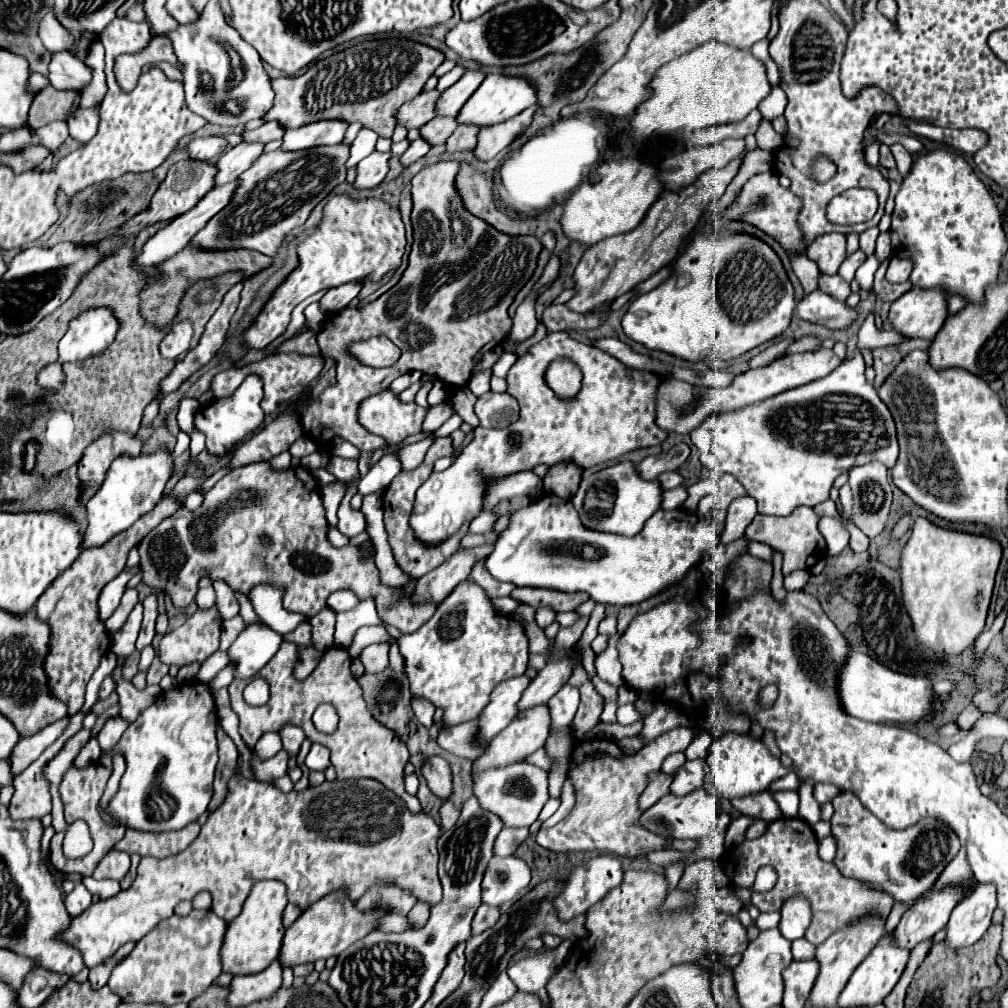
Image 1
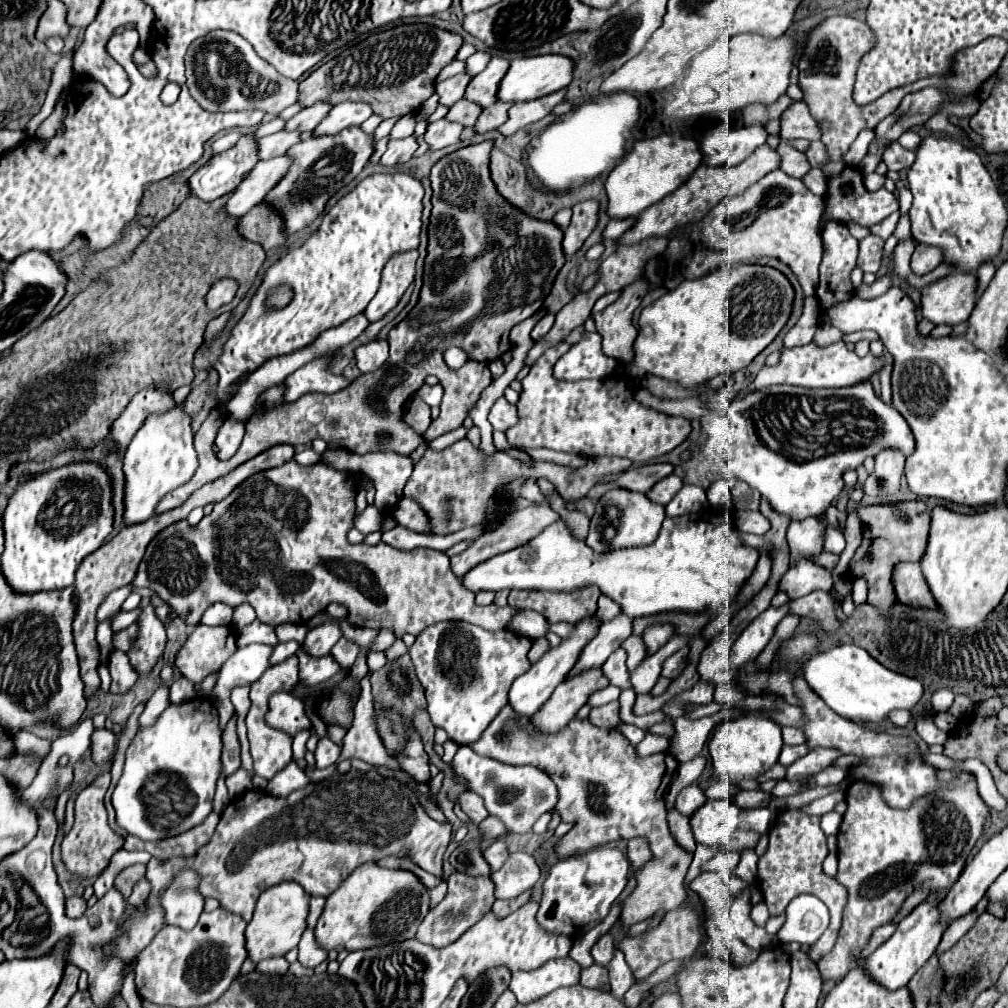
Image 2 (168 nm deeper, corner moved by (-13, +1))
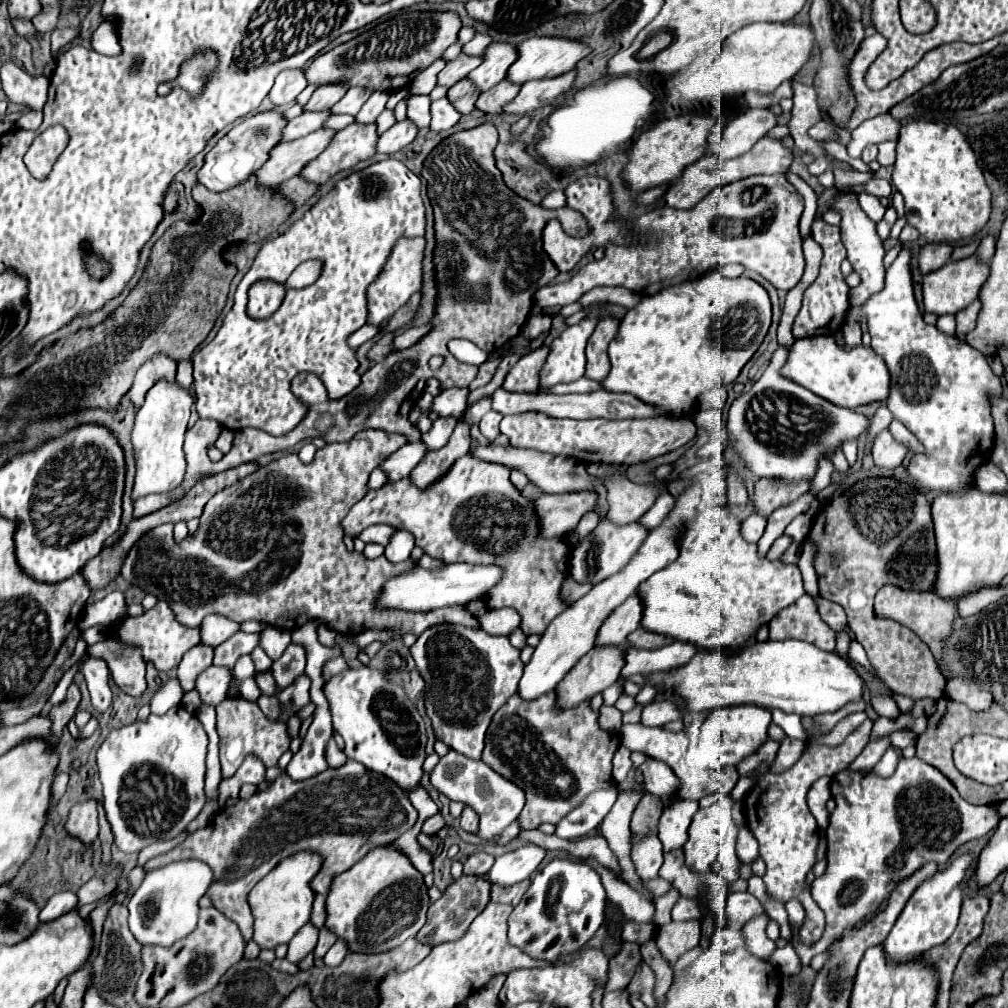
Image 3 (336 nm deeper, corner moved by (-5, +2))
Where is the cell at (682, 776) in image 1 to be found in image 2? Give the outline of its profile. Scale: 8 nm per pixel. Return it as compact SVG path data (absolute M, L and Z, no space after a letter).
M690 784L688 788L684 788L676 798L676 810L686 818L690 818L702 804L706 804L706 796L696 784Z

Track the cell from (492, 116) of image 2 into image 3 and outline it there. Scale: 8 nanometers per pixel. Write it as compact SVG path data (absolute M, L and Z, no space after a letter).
M500 81L494 89L482 93L476 101L476 109L480 109L482 113L486 115L500 115L502 113L502 107L506 103L510 103L510 99L518 93L518 85L510 83L510 81Z

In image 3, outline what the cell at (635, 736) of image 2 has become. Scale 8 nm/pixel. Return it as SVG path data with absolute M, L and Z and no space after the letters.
M621 745L613 757L612 776L614 777L614 781L618 784L624 781L629 772L633 769L630 756L631 751L627 747Z

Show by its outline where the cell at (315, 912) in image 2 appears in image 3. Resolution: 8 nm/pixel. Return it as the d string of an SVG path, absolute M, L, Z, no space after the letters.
M316 895L314 897L314 905L312 905L312 915L310 915L310 923L316 925L318 929L324 925L324 919L326 919L326 911L324 911L324 901L326 897L324 895Z

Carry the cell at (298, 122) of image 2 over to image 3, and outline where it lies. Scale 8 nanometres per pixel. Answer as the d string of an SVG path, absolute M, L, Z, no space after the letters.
M324 85L314 91L310 101L304 105L304 111L322 111L322 109L332 109L336 101L348 91L346 85Z

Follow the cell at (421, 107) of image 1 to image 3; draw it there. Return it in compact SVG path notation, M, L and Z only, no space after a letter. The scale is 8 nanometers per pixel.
M460 53L460 57L456 61L450 61L446 63L446 67L438 73L438 85L442 87L448 87L462 81L462 77L468 77L468 73L472 69L476 69L480 65L482 57L468 57L464 53Z

